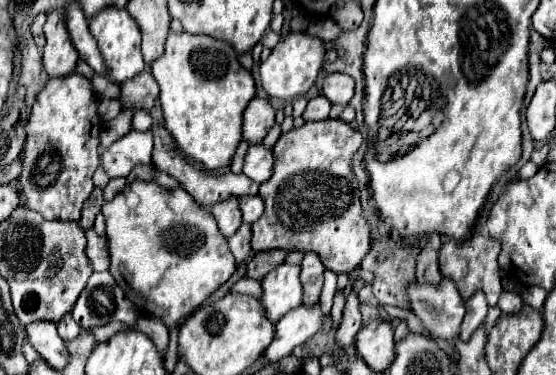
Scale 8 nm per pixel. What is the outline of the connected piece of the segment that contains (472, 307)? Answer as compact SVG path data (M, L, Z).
M475 292L467 302L465 302L465 308L467 308L467 314L463 318L463 324L461 324L461 340L469 340L471 334L483 324L485 316L487 316L487 304L485 304L485 294L481 292Z

